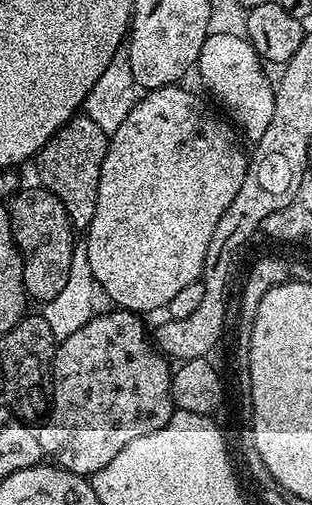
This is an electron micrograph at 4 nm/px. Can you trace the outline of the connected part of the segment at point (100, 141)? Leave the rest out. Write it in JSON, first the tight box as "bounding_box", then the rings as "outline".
{"bounding_box":[34,114,110,230],"outline":[[[88,114],[73,116],[48,139],[34,160],[36,172],[40,175],[39,183],[50,190],[62,206],[66,206],[66,214],[76,230],[88,229],[90,222],[94,222],[94,210],[98,207],[98,182],[110,136],[96,120],[99,119]]]}

